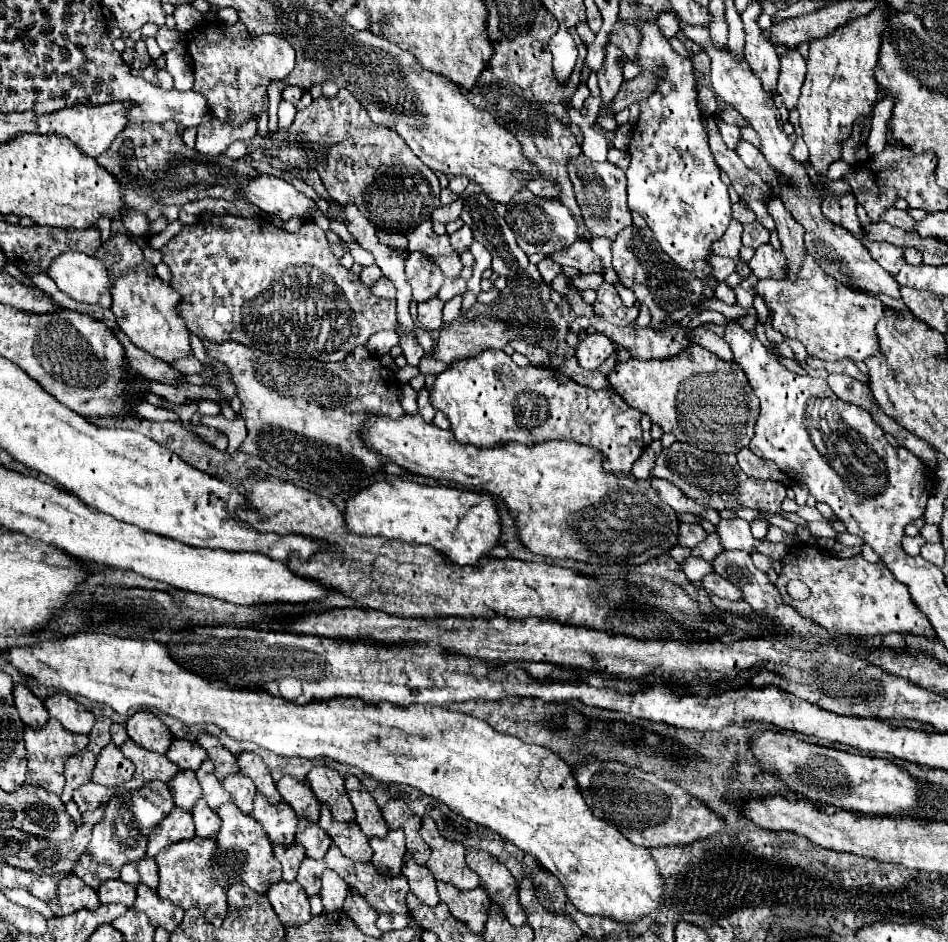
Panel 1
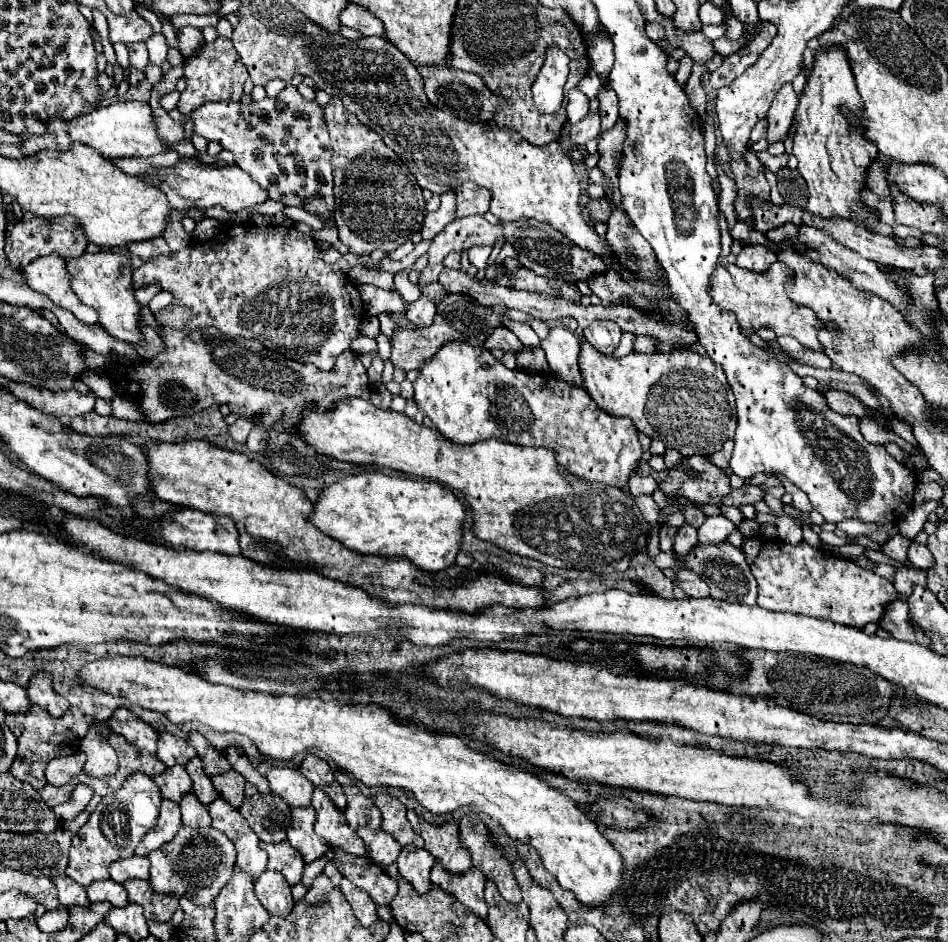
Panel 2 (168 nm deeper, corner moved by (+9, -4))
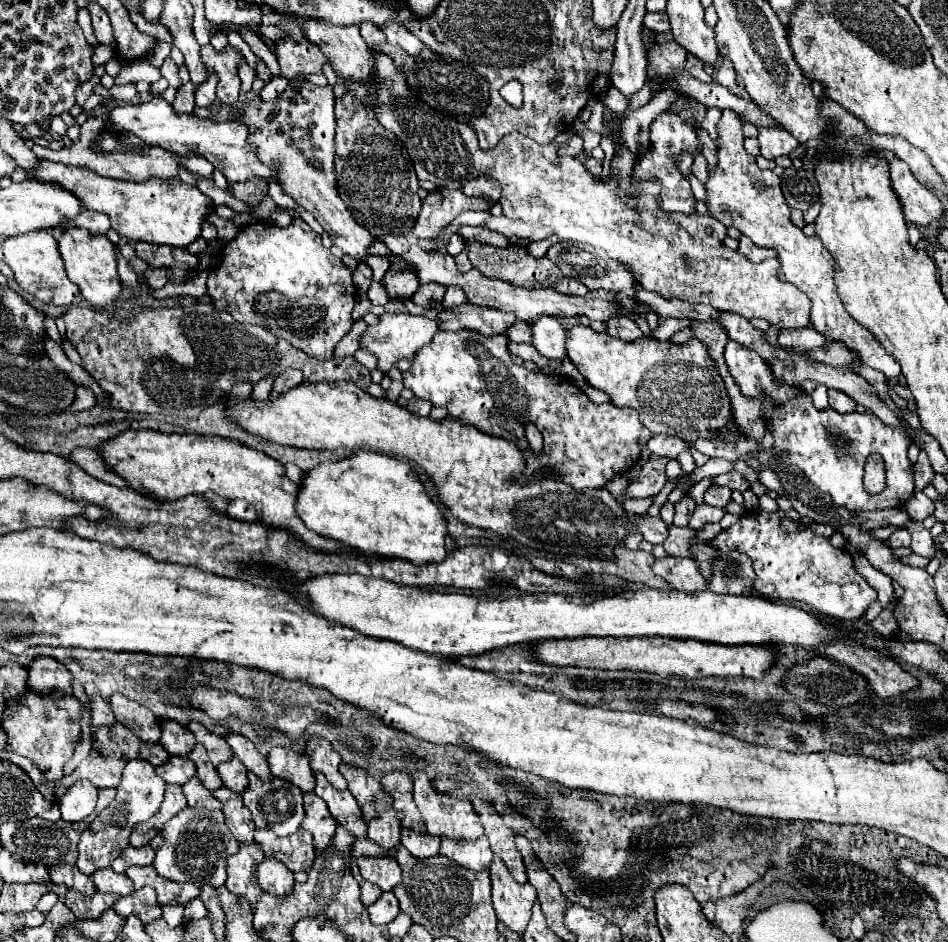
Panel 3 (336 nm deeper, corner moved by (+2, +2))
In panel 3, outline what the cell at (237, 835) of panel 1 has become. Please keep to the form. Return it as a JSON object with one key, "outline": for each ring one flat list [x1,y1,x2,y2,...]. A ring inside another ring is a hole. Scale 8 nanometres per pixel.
{"outline":[[222,786,220,790,214,790,214,796,224,804,224,816,226,826,240,842,252,842,254,840,254,822,250,818,250,810,242,804,242,796]]}

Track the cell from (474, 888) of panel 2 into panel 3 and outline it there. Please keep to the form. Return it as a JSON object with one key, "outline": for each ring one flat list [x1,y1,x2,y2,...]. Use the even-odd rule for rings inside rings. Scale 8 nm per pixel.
{"outline":[[442,838,440,854,452,858,460,866,468,866,470,870,482,870,492,864,492,850,488,844,488,838,476,838,476,840,452,840]]}

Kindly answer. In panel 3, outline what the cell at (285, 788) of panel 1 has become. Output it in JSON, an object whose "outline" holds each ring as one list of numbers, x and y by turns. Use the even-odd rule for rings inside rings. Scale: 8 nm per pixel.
{"outline":[[272,748,268,752,268,766,276,778,292,782,302,792,314,790,314,772,308,762,308,754,298,754,288,748]]}

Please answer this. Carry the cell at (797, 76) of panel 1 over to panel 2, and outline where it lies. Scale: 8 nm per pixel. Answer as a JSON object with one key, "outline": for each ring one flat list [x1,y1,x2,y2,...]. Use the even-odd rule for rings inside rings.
{"outline":[[789,82,779,88,779,92,767,112,767,120,769,120,767,138,769,138,769,142,777,142,777,140,785,138,785,134,793,122,795,108,797,108,797,94]]}

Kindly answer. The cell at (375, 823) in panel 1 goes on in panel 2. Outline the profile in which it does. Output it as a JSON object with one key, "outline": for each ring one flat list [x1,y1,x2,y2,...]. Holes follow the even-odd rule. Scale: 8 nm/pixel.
{"outline":[[337,774,337,780,343,784,343,790,345,790,345,796,347,796,345,818,351,826,351,830,357,830,357,828,363,828,363,826,367,826,371,830,379,830,381,828,381,812,373,804,373,800,367,798,353,780,341,778,339,774]]}

